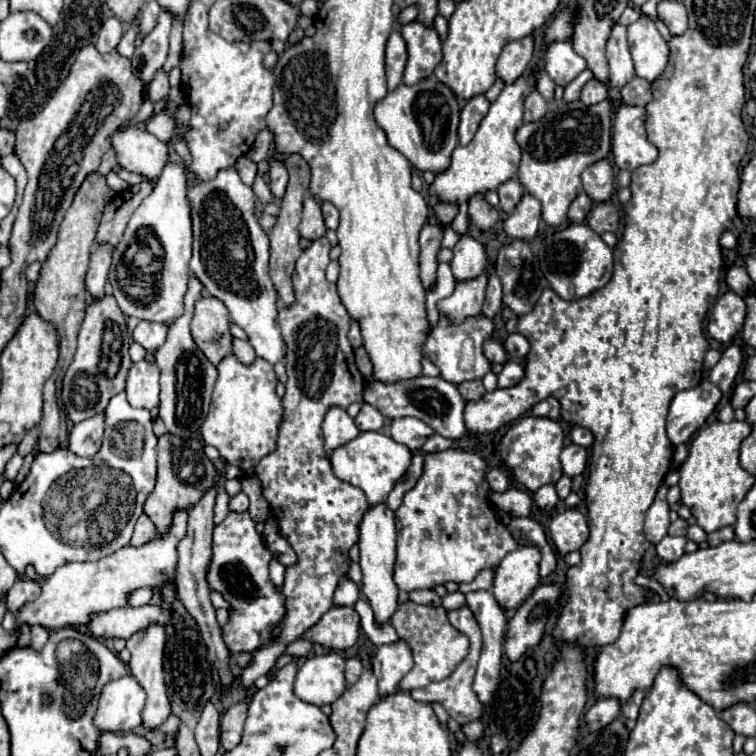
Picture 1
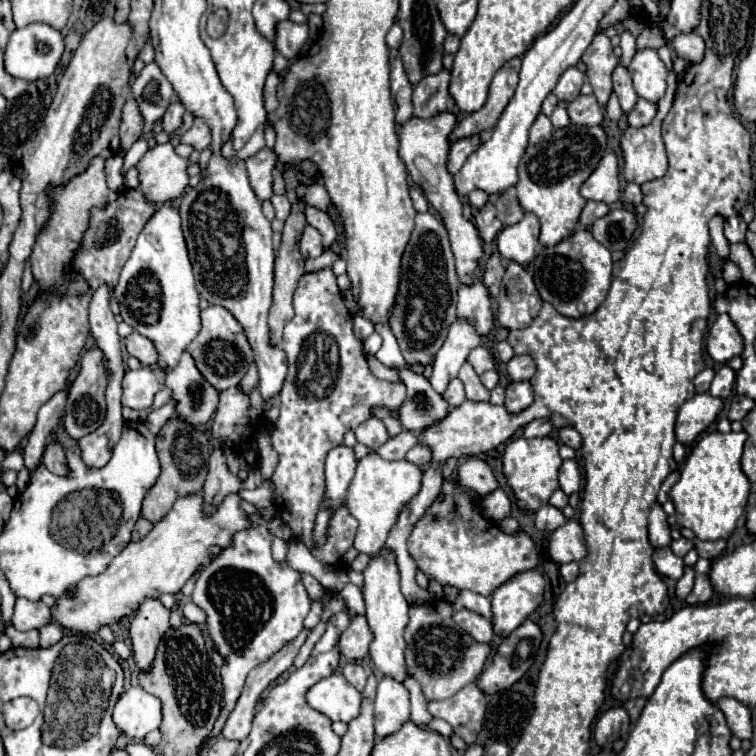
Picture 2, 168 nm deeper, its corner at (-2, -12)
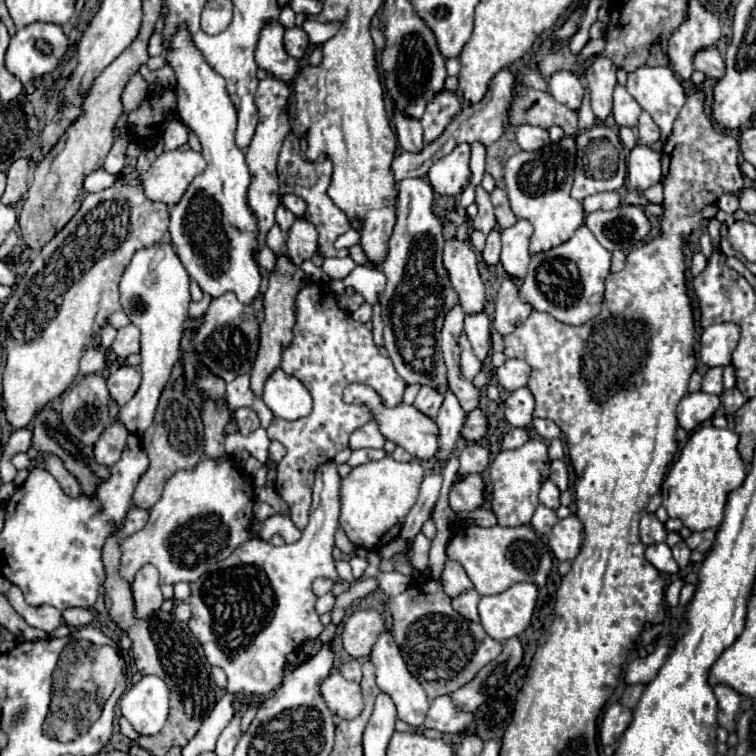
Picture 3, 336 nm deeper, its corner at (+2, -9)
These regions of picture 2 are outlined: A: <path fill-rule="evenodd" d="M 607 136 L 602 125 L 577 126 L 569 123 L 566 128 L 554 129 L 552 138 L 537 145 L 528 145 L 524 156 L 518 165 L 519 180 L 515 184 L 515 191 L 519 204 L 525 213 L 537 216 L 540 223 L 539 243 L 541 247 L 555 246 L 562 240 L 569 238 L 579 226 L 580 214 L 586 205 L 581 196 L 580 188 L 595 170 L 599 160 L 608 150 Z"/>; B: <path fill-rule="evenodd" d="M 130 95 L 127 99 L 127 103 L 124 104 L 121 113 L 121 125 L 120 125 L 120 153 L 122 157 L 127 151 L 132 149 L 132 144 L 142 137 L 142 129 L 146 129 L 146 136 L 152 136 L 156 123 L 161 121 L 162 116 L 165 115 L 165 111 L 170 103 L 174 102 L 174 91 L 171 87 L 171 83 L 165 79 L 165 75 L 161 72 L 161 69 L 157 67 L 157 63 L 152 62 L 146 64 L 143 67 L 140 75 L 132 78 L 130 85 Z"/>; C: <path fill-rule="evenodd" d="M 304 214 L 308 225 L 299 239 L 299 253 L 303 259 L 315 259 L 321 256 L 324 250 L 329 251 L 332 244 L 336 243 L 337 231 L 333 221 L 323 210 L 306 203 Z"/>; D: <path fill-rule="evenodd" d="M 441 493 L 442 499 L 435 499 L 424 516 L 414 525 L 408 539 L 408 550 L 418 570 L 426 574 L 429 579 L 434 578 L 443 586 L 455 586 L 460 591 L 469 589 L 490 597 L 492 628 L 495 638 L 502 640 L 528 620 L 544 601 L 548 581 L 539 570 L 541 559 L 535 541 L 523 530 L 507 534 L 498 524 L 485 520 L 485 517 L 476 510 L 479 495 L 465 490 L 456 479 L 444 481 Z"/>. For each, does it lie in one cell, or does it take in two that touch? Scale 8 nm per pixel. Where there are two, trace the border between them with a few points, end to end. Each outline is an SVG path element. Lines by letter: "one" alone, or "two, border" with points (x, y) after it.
A: one
B: two, border (131, 97), (138, 105), (144, 128)
C: two, border (308, 225), (311, 225), (320, 234), (324, 249)
D: two, border (538, 569), (534, 568), (518, 572), (507, 579), (491, 597)

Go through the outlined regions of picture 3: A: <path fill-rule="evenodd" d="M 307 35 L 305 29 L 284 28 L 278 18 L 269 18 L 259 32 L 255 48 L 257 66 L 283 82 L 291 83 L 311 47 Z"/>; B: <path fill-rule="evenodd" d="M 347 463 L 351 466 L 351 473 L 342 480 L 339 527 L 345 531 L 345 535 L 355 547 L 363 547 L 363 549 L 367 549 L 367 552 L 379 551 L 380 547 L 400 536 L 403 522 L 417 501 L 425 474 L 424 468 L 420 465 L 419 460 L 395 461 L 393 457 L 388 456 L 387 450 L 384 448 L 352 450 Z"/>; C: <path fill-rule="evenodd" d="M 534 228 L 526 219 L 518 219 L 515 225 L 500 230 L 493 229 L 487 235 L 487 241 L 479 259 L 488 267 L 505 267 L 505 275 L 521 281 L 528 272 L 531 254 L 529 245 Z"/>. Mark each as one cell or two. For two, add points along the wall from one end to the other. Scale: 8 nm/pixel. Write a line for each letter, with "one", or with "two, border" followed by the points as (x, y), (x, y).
A: two, border (285, 28), (283, 32), (283, 47), (289, 54), (300, 61)
B: two, border (387, 456), (362, 462), (351, 468)
C: two, border (500, 230), (500, 248), (499, 266)

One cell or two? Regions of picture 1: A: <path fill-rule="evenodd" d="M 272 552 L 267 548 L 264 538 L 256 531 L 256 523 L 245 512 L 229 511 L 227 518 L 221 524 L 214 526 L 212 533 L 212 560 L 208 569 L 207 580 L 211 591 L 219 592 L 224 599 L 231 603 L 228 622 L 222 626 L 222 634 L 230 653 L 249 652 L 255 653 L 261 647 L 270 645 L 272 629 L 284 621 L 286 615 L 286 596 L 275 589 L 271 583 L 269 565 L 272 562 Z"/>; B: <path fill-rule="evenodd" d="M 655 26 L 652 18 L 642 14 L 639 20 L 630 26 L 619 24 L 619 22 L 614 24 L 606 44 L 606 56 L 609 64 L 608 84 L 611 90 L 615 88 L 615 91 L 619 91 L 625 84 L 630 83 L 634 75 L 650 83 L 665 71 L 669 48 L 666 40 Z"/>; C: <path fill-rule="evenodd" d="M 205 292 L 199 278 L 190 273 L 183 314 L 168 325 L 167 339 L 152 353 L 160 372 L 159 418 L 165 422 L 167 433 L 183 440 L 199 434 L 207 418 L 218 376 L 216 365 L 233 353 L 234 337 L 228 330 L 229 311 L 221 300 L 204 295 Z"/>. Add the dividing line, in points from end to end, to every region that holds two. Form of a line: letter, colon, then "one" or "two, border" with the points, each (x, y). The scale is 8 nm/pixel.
A: one
B: two, border (628, 26), (627, 42), (634, 74)
C: two, border (203, 294), (194, 304), (189, 330), (198, 349), (215, 365)

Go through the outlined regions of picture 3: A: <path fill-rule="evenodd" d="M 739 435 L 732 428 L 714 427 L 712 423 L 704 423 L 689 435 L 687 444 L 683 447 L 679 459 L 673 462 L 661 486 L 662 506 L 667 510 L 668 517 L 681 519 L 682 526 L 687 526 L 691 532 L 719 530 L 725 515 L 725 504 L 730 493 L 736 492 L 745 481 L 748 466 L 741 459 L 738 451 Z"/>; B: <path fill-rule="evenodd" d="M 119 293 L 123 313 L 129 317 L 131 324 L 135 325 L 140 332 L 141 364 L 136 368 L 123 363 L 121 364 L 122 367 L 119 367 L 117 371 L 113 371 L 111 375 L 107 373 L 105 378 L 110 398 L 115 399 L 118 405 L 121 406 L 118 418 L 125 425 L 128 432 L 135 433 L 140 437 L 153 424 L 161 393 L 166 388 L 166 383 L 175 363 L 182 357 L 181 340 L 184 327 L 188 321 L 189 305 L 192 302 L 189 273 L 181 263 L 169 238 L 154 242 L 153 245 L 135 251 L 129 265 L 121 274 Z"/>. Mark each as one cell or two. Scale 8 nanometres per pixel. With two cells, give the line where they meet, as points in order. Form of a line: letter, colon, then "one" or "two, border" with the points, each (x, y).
A: one
B: two, border (138, 368), (141, 376), (140, 384), (129, 400), (121, 406)

